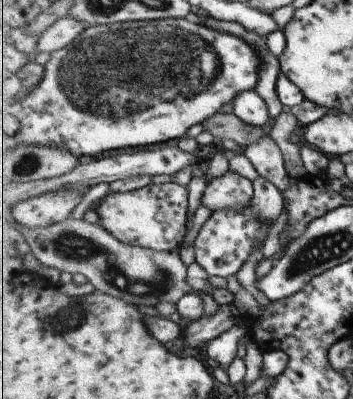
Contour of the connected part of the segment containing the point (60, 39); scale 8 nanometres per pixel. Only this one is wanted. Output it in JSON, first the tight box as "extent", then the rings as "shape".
{"extent":[38,17,86,54],"shape":[[[62,17],[58,19],[52,26],[41,32],[38,38],[38,54],[52,54],[57,50],[62,50],[66,46],[70,46],[70,42],[74,42],[79,34],[82,34],[86,28],[82,22],[76,22],[74,18]]]}

